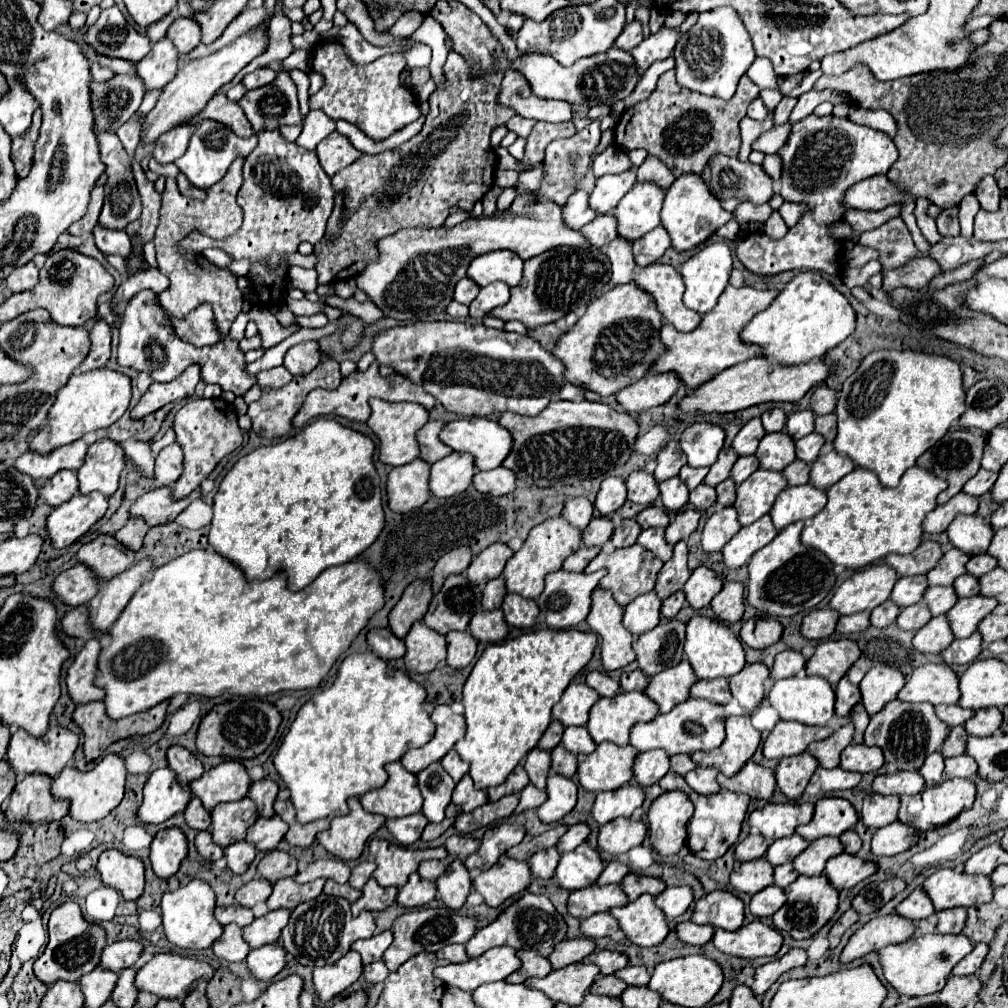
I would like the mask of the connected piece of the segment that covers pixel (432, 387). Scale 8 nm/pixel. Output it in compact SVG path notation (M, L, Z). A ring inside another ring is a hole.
M414 322L380 330L372 338L372 354L460 416L502 412L536 416L558 398L566 372L564 364L534 338L466 322Z

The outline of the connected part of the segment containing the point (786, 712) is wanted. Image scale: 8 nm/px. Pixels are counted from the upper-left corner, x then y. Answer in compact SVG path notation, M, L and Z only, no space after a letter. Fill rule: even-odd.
M794 676L788 680L778 680L768 700L778 710L782 720L794 720L808 726L826 726L826 722L834 716L834 690L820 676Z

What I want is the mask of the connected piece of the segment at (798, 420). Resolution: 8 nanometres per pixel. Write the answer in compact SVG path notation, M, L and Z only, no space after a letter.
M800 410L800 412L794 412L792 416L788 416L786 432L794 440L800 440L800 438L812 434L814 432L814 412L812 410Z

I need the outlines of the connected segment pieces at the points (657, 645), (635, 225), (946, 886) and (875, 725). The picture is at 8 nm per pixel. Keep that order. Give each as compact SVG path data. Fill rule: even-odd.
M662 620L650 632L638 636L632 644L638 668L652 678L654 674L682 662L686 626L678 620Z
M636 182L634 188L614 208L614 216L618 220L618 234L626 240L636 240L646 232L650 232L652 228L656 228L660 224L660 208L662 208L664 194L666 190L654 182Z
M954 868L936 870L924 882L924 890L928 892L936 910L946 910L954 906L970 908L974 904L988 904L994 898L994 886L988 876L972 876Z
M892 700L884 706L884 710L870 718L870 724L864 732L864 744L882 748L886 762L894 764L898 770L918 770L928 754L940 750L940 744L944 742L946 734L948 726L938 720L932 704L910 704Z

